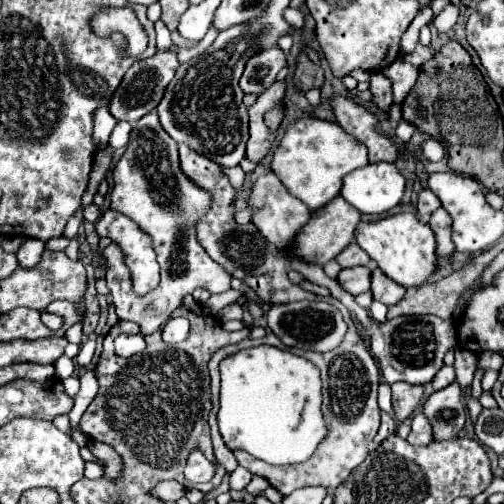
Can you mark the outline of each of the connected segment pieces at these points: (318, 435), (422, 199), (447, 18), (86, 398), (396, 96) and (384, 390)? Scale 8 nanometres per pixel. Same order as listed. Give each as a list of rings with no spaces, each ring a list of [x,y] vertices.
[[[255,346],[227,356],[221,362],[219,432],[225,444],[247,450],[269,464],[305,462],[325,438],[321,414],[319,370],[305,358],[275,348]]]
[[[425,188],[421,194],[419,194],[419,214],[421,216],[429,216],[431,212],[435,212],[437,208],[441,206],[441,202],[435,198],[435,194],[429,190],[429,188]]]
[[[449,4],[432,20],[432,23],[440,32],[447,33],[456,24],[459,14],[459,7]]]
[[[95,368],[87,370],[79,380],[81,380],[81,390],[79,390],[79,394],[75,396],[75,404],[73,404],[71,412],[69,412],[71,426],[75,426],[75,428],[79,428],[79,418],[83,416],[83,412],[87,410],[87,406],[95,400],[97,390],[99,390],[97,376],[95,376]]]
[[[397,60],[397,62],[393,62],[393,66],[385,68],[383,74],[387,78],[391,78],[391,82],[393,82],[393,102],[401,104],[405,100],[405,96],[411,92],[413,84],[417,82],[419,69],[403,60]]]
[[[387,384],[379,386],[379,408],[387,414],[393,416],[393,408],[391,408],[391,388]]]

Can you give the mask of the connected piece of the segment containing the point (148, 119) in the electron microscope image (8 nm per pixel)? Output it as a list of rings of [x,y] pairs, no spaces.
[[[155,112],[145,114],[133,126],[127,150],[113,168],[113,182],[111,208],[127,214],[153,236],[153,248],[161,266],[159,286],[147,296],[137,296],[133,292],[133,280],[127,274],[127,266],[123,266],[123,252],[119,248],[103,250],[107,264],[105,280],[111,290],[119,320],[137,322],[141,326],[141,336],[147,336],[169,320],[169,314],[181,304],[185,294],[193,294],[197,288],[205,288],[211,294],[231,288],[231,274],[211,260],[195,238],[195,220],[207,212],[211,196],[205,190],[193,186],[185,174],[181,174],[177,162],[177,144],[173,138],[169,138],[169,134],[165,134],[165,130],[161,130]]]

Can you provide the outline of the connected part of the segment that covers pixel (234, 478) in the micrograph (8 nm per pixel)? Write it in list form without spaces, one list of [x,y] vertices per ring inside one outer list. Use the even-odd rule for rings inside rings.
[[[237,466],[233,472],[231,472],[231,490],[245,490],[245,486],[251,482],[251,472],[243,466]]]

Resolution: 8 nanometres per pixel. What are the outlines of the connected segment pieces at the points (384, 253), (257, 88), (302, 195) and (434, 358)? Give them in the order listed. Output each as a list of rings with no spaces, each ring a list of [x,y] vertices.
[[[409,212],[393,214],[377,222],[359,222],[355,230],[355,242],[369,254],[371,260],[377,262],[377,266],[391,280],[405,288],[413,288],[425,282],[437,266],[433,230],[427,224],[421,224],[417,216]]]
[[[273,46],[267,50],[261,50],[253,58],[247,60],[245,72],[241,76],[241,90],[247,94],[261,94],[265,88],[269,88],[275,82],[275,76],[285,66],[285,54]]]
[[[305,116],[285,130],[273,152],[271,172],[281,180],[289,194],[307,204],[309,210],[317,210],[339,194],[341,178],[345,174],[365,164],[367,150],[357,138],[347,134],[337,122]]]
[[[291,262],[291,268],[299,270],[305,278],[309,278],[309,282],[327,286],[331,290],[331,294],[337,300],[341,300],[343,306],[347,306],[347,310],[351,312],[351,318],[353,318],[359,334],[371,334],[371,352],[379,360],[381,374],[383,374],[387,384],[393,384],[393,382],[427,384],[427,382],[431,382],[433,376],[437,374],[437,370],[443,366],[443,356],[451,348],[457,346],[453,320],[443,320],[439,316],[425,314],[425,316],[397,316],[397,318],[387,320],[383,324],[375,324],[375,322],[371,322],[367,318],[367,310],[361,308],[355,302],[355,298],[339,286],[337,280],[331,280],[329,276],[325,276],[323,268],[309,266],[305,262]]]

